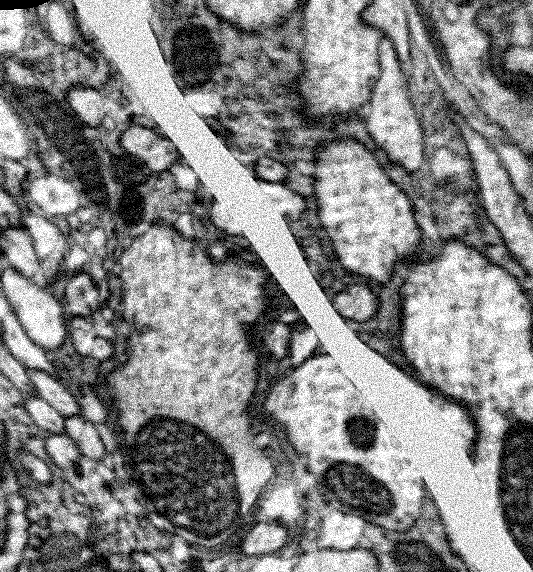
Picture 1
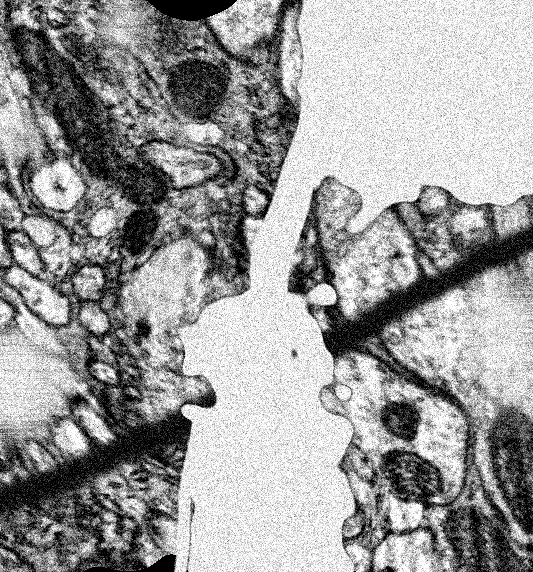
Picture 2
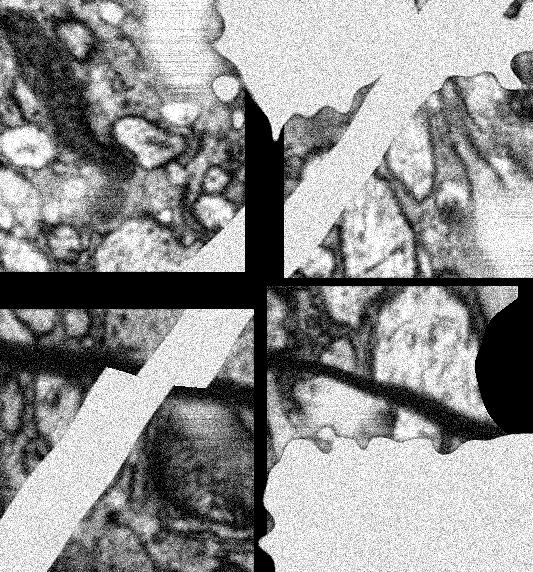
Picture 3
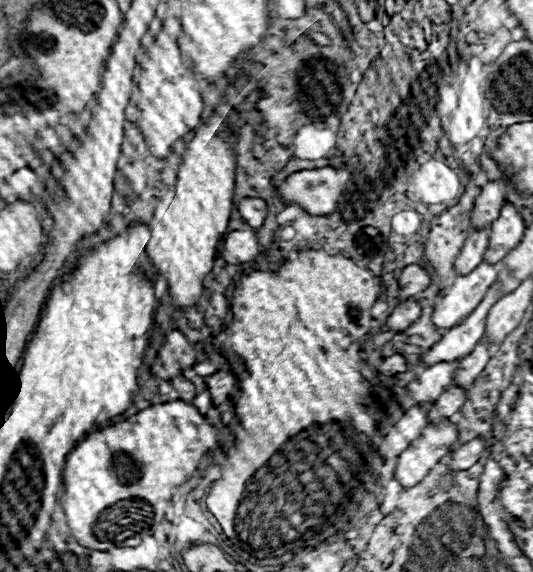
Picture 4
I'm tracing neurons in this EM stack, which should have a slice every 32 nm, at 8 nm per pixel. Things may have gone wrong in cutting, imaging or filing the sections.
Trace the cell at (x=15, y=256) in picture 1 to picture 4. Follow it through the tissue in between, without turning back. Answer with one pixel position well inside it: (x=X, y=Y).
(x=471, y=254)

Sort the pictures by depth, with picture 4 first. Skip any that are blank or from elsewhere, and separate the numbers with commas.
4, 2, 3, 1

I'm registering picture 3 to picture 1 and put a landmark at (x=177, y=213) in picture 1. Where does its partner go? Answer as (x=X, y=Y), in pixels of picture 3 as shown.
(x=158, y=207)

